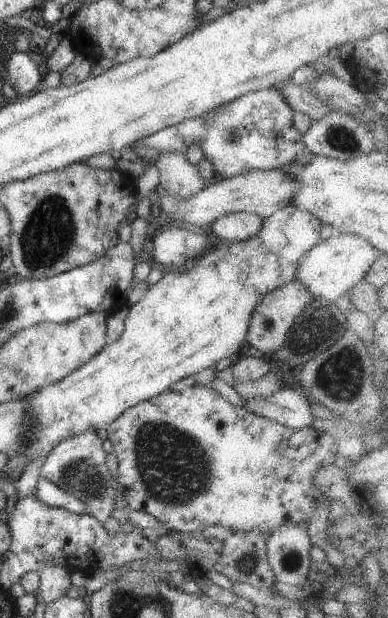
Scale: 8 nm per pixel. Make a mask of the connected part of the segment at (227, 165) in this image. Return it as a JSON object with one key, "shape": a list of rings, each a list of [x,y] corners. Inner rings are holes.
{"shape":[[[278,86],[270,87],[240,95],[228,103],[216,106],[211,112],[167,126],[128,147],[132,150],[133,147],[144,146],[156,149],[158,152],[180,152],[180,154],[184,154],[192,144],[198,145],[198,148],[202,150],[203,158],[206,158],[212,164],[216,179],[230,178],[254,169],[284,168],[295,160],[304,151],[304,148],[298,130],[292,128],[294,111],[284,102],[284,98],[277,88]]]}

